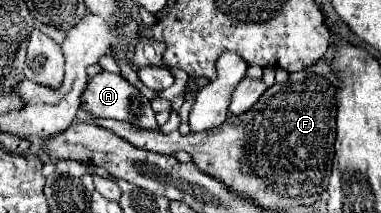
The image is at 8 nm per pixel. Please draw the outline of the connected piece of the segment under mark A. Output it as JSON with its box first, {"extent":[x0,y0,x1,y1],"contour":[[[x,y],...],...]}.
{"extent":[81,71,159,129],"contour":[[[99,71],[97,75],[89,77],[87,87],[85,87],[81,97],[83,97],[81,111],[91,115],[91,117],[103,117],[103,119],[111,117],[111,119],[119,119],[119,121],[129,121],[133,125],[139,125],[141,129],[159,129],[149,101],[127,79],[123,79],[119,73]]]}

